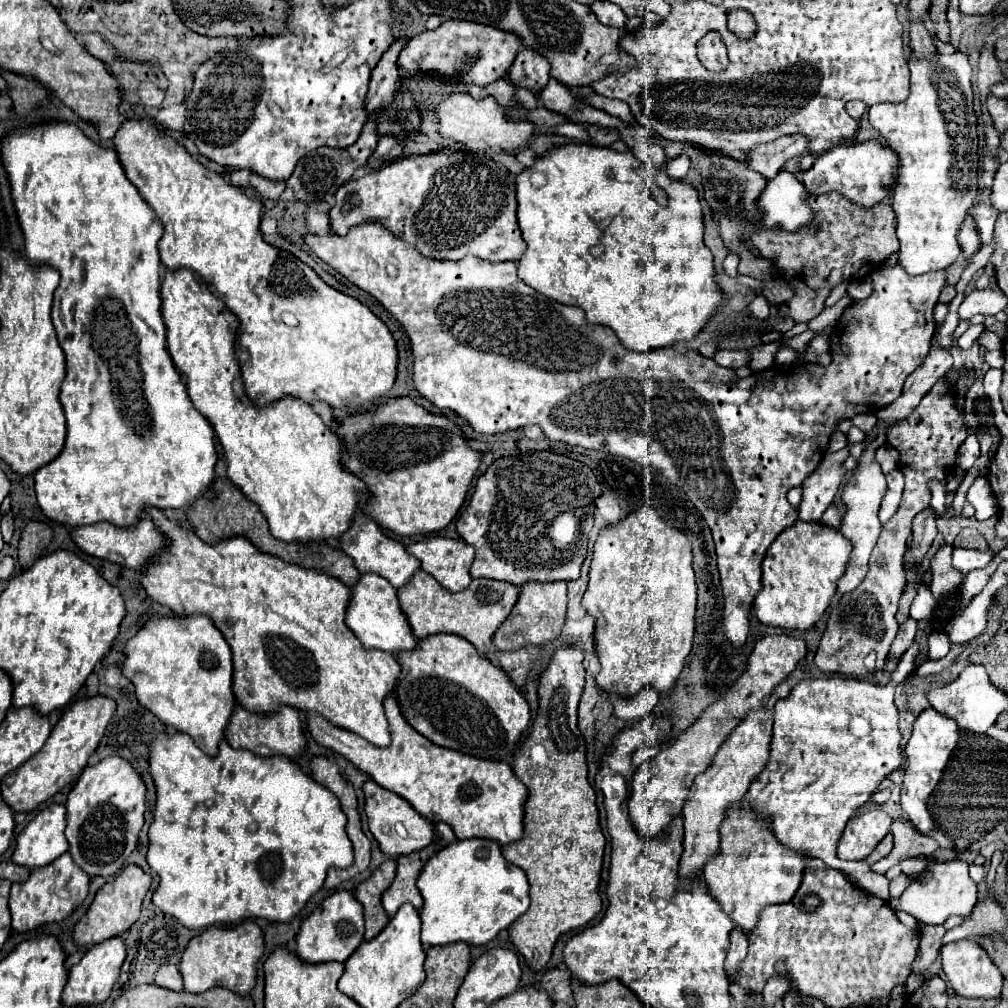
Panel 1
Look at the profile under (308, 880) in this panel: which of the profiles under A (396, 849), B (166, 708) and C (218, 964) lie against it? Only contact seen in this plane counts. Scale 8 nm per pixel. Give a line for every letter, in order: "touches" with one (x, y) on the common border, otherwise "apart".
A: apart
B: touches (197, 744)
C: touches (225, 925)

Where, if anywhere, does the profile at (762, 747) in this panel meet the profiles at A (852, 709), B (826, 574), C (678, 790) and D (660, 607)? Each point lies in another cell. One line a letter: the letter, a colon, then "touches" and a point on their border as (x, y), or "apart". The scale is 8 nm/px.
A: touches (767, 757)
B: apart
C: touches (715, 755)
D: apart

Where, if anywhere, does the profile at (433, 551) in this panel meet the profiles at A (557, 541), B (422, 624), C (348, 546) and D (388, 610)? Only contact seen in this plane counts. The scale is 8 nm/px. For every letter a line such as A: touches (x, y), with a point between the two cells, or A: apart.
A: touches (474, 554)
B: touches (443, 586)
C: touches (415, 556)
D: apart

